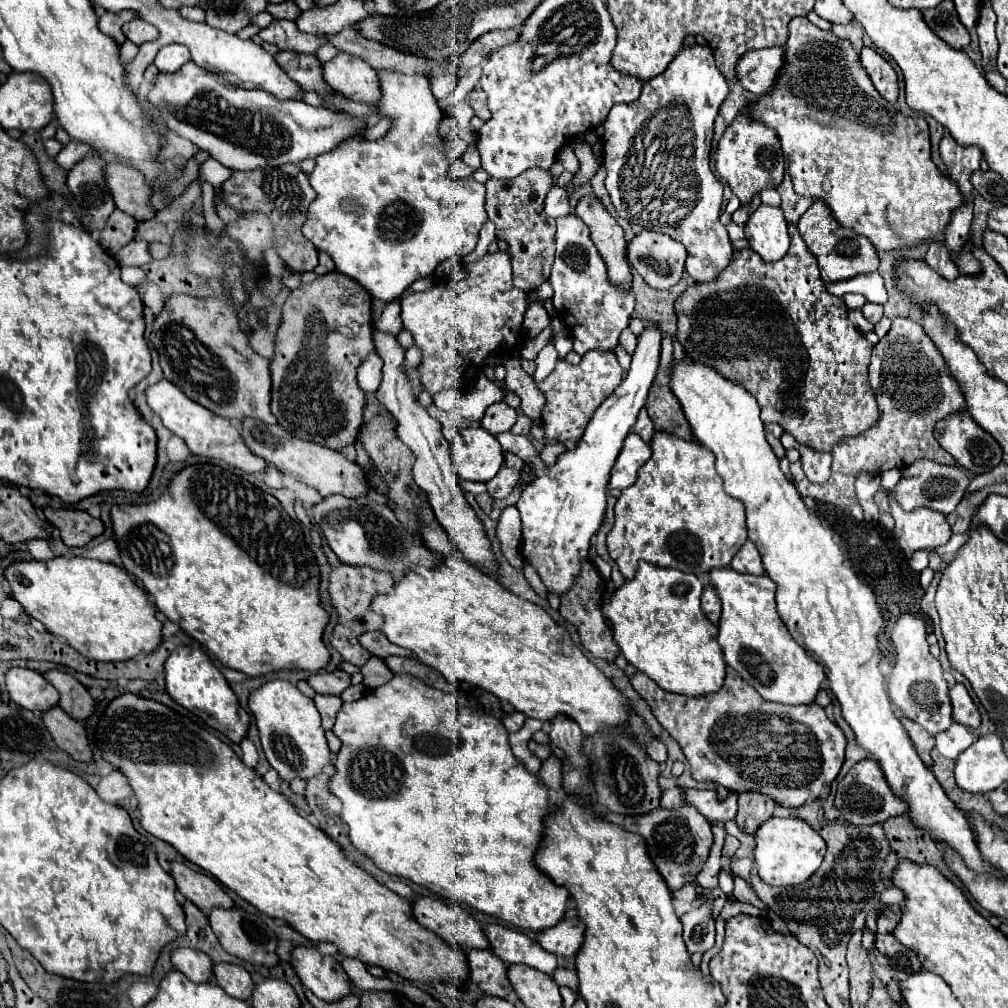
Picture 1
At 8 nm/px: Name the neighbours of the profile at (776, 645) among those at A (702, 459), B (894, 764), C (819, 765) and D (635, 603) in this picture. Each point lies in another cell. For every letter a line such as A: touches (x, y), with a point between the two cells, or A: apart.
A: touches (717, 567)
B: touches (789, 630)
C: touches (761, 695)
D: touches (721, 646)

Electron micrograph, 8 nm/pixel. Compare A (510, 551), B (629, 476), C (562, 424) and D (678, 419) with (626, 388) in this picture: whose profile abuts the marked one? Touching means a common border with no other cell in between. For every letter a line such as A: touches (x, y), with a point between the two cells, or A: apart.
A: touches (520, 530)
B: touches (615, 459)
C: touches (600, 405)
D: touches (647, 395)

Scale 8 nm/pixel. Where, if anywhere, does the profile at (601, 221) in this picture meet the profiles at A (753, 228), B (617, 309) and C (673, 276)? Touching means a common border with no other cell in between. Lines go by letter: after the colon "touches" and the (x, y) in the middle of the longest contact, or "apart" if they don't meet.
A: apart
B: touches (600, 253)
C: touches (626, 257)

